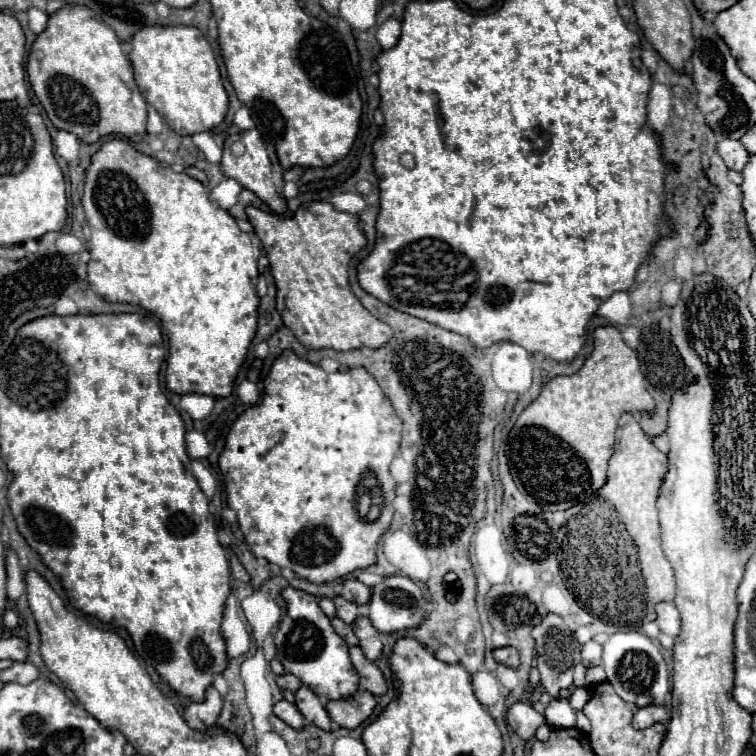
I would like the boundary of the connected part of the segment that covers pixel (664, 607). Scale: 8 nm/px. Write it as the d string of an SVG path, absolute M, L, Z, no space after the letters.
M661 602L661 604L657 604L655 610L657 610L655 624L659 626L659 630L673 636L673 638L679 636L681 620L679 620L679 612L677 612L675 604L673 602Z

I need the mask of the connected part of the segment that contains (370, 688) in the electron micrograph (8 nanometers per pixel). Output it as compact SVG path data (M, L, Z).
M359 646L351 648L349 652L351 652L353 666L355 666L355 670L357 670L359 676L361 676L361 682L359 682L361 688L367 690L367 692L371 692L373 696L383 696L383 694L387 692L387 682L385 682L385 678L383 678L383 674L381 674L379 666L377 666L375 662L369 662L369 660L363 656L363 652L361 652Z

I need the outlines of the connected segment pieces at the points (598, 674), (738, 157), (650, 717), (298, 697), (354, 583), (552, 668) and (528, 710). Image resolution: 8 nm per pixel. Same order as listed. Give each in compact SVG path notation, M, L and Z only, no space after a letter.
M601 666L587 668L587 686L597 686L599 682L605 682L605 672Z
M723 138L719 144L717 144L717 152L721 154L723 162L727 164L729 170L735 170L735 172L741 172L745 168L745 164L749 162L749 154L747 150L741 146L739 140L731 140L731 138Z
M645 706L641 710L637 710L637 714L633 716L633 728L635 730L643 730L649 728L655 722L669 722L671 718L671 706Z
M301 686L295 694L295 704L301 710L301 714L307 718L307 722L315 724L317 728L331 730L331 718L327 714L325 702L319 700L317 694L313 694L307 686Z
M347 580L343 584L343 594L341 594L345 600L349 602L355 602L355 604L367 604L371 600L371 586L359 582L359 580Z
M549 614L539 626L533 628L533 638L537 642L537 668L541 672L541 686L551 694L559 696L561 690L569 690L573 686L573 666L579 660L579 642L575 640L573 632L567 628L561 616Z
M517 702L509 708L507 714L507 722L509 726L523 738L529 740L535 736L535 730L545 724L545 716L539 714L529 702Z

